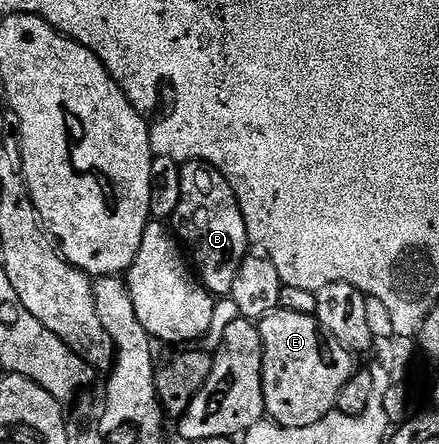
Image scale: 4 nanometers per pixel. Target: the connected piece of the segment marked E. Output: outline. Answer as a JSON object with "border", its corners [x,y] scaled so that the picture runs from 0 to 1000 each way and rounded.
{"border":[[[645,694],[590,718],[592,764],[601,777],[601,930],[617,948],[651,964],[697,964],[724,955],[768,921],[765,903],[779,874],[802,854],[804,800],[749,743],[733,741],[708,707],[681,707]]]}

